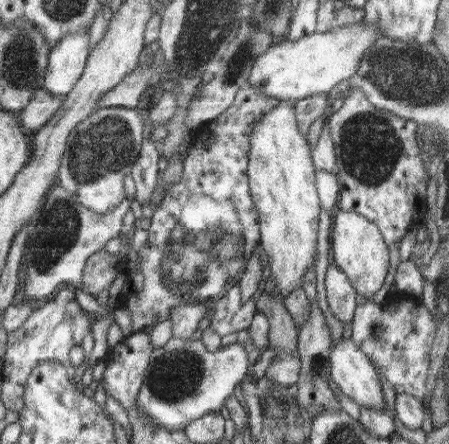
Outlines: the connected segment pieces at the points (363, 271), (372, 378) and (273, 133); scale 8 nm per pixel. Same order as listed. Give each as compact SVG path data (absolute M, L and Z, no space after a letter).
M341 208L335 216L335 226L331 226L331 260L343 268L343 272L351 278L353 290L365 298L371 298L381 290L385 276L389 274L389 252L387 242L369 218L355 210Z
M341 336L337 342L333 340L329 358L333 380L341 392L353 396L357 404L375 406L375 410L385 408L379 378L373 370L371 358L353 344L353 338Z
M283 100L275 106L261 122L255 122L255 132L249 136L253 144L251 152L251 190L253 198L261 212L261 230L263 230L263 248L269 254L269 272L277 278L277 292L285 298L289 292L295 292L303 284L303 274L307 268L315 268L315 254L317 254L317 240L319 240L319 214L323 208L321 192L319 192L319 170L315 164L313 148L309 146L307 138L299 130L297 122L297 100Z

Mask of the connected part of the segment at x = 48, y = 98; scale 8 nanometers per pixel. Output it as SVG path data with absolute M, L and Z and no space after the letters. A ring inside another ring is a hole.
M43 88L41 92L37 92L37 98L31 102L31 106L27 106L27 110L21 114L23 126L33 134L39 132L59 114L59 110L65 106L67 98L69 96L65 96L65 94L55 94L55 92L49 92L47 88Z

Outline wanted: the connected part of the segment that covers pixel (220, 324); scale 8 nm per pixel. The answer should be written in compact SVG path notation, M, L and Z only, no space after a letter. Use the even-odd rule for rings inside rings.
M237 282L227 296L223 296L217 302L217 312L215 320L211 322L213 330L219 336L229 336L229 334L239 334L241 330L253 328L255 316L259 312L259 296L253 296L251 300L243 300L243 288Z

